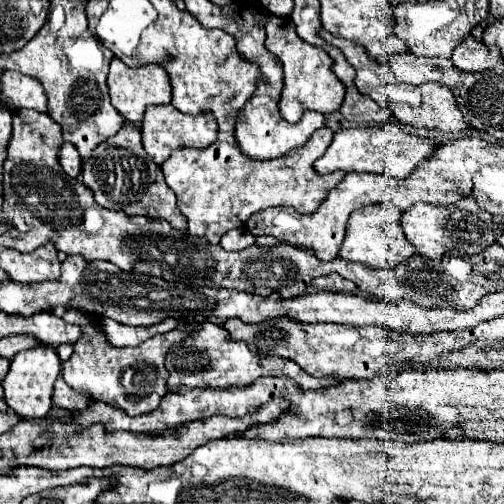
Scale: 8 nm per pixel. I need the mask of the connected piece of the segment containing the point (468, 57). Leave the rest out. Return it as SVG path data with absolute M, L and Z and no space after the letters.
M467 35L463 39L463 43L459 43L455 47L455 53L451 57L451 61L455 63L457 69L467 71L467 73L475 73L475 71L487 71L493 69L499 61L501 53L495 47L489 47L477 39L473 39L471 35Z

